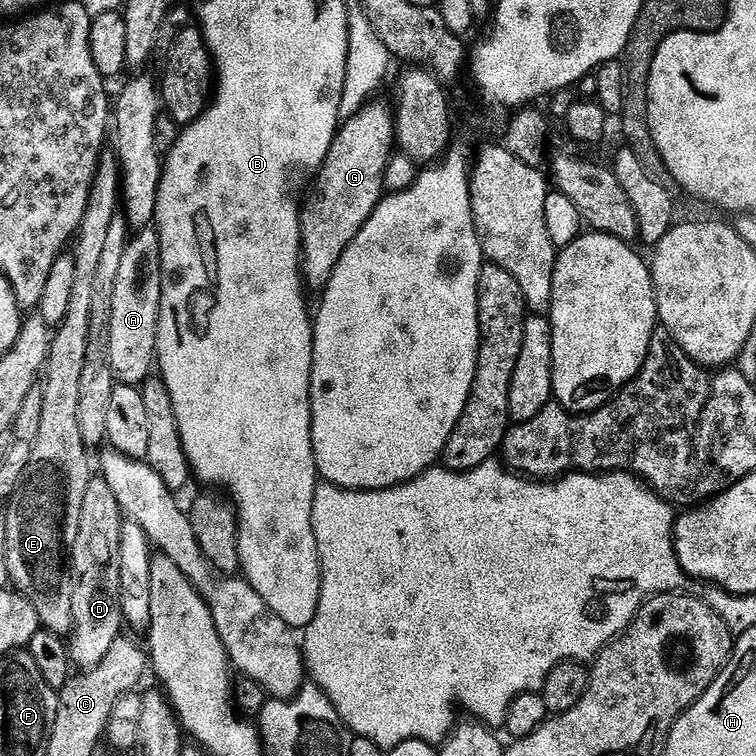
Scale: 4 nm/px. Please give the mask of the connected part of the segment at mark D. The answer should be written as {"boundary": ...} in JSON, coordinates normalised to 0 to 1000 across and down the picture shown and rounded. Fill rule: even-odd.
{"boundary":[[[123,628],[122,636],[114,643],[114,660],[108,664],[108,690],[106,692],[106,700],[103,701],[103,712],[98,717],[98,738],[95,739],[95,761],[101,765],[101,779],[98,780],[98,823],[99,828],[95,829],[93,837],[93,861],[95,864],[95,877],[102,885],[120,886],[128,884],[135,876],[135,870],[140,870],[140,865],[146,865],[146,860],[151,854],[151,849],[160,845],[161,837],[159,836],[167,831],[163,812],[163,786],[161,780],[161,754],[160,754],[160,730],[163,728],[163,698],[167,692],[167,684],[161,673],[159,673],[159,665],[156,659],[151,656],[151,648],[139,638],[136,628]]]}

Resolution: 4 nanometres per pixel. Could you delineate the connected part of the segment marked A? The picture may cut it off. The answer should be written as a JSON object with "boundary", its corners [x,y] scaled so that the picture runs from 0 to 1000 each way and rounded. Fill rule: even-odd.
{"boundary":[[[201,299],[184,303],[161,336],[161,352],[156,352],[156,373],[151,373],[146,405],[143,478],[149,499],[157,507],[185,511],[202,496],[201,480],[209,476],[206,443],[213,418],[216,361],[210,306]]]}

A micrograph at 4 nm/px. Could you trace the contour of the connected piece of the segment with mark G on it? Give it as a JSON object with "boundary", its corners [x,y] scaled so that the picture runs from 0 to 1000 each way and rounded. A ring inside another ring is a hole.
{"boundary":[[[497,136],[484,138],[476,148],[459,155],[451,163],[423,226],[419,228],[417,239],[406,255],[407,266],[405,263],[401,266],[397,283],[399,358],[403,377],[409,382],[426,384],[434,377],[442,352],[447,352],[447,341],[458,336],[458,325],[463,325],[463,320],[474,315],[474,304],[484,299],[489,283],[495,283],[495,278],[511,258],[508,247],[511,220],[519,213],[521,197],[525,194],[524,155],[515,139],[512,143],[508,138]]]}

